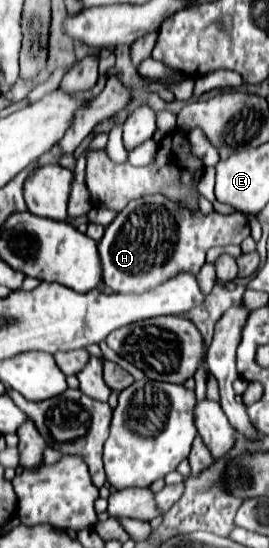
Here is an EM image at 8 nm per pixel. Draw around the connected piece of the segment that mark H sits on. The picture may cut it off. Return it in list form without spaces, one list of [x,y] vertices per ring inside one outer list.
[[[160,193],[130,201],[130,205],[126,205],[118,217],[116,215],[115,211],[94,207],[87,214],[90,222],[108,226],[98,243],[98,253],[102,259],[104,285],[116,293],[146,291],[182,271],[198,275],[208,249],[240,245],[250,235],[248,219],[242,213],[204,215],[200,209],[192,211]]]

